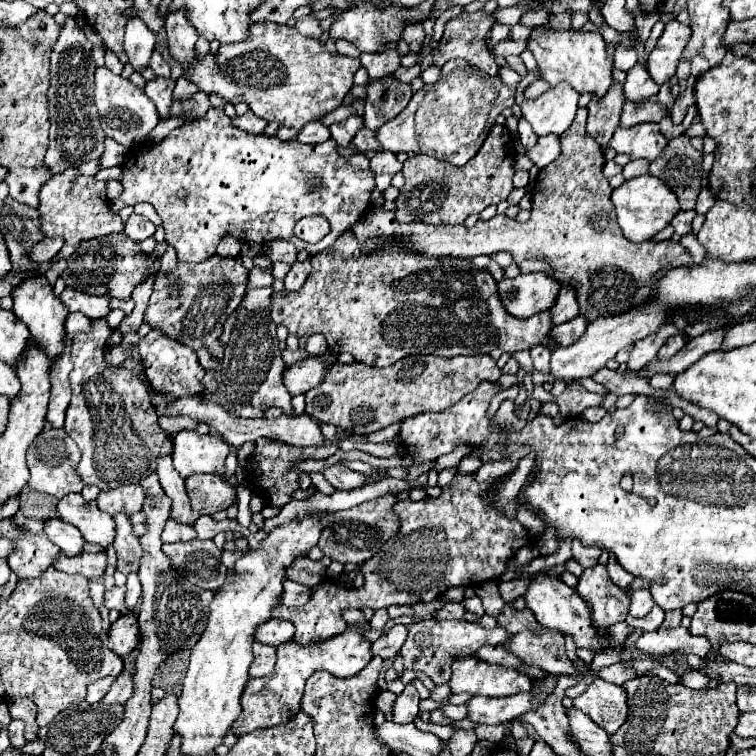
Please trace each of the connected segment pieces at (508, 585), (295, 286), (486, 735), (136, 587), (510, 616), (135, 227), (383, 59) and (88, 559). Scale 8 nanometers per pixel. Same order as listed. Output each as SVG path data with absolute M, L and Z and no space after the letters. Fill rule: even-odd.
M523 576L523 578L517 578L517 580L513 578L513 580L509 580L509 582L501 582L501 580L499 580L497 586L499 586L499 592L501 592L501 598L503 598L505 602L511 602L511 600L523 596L525 590L527 590L529 578L531 578L531 576Z
M303 260L303 262L295 262L289 270L289 274L285 276L285 288L287 290L299 290L303 286L303 282L307 280L309 276L309 270L311 270L311 260Z
M512 721L495 725L480 724L474 729L474 732L478 740L498 743L503 740L504 735L511 729L511 725Z
M131 572L131 574L127 574L127 596L125 596L127 608L129 610L137 608L139 598L141 598L141 582L139 582L137 572Z
M505 604L503 612L497 616L497 622L501 628L509 630L509 634L517 634L521 630L527 630L527 624L539 624L533 616L533 612L525 610L515 610L509 604Z
M131 214L129 220L127 220L127 226L125 226L125 234L133 240L145 240L149 236L155 234L155 224L149 222L145 216L139 216L139 214Z
M389 48L387 52L381 54L361 54L361 64L367 68L369 78L381 78L389 72L395 72L401 66L401 56L397 52L397 48Z
M99 552L99 554L77 554L73 558L59 554L57 560L53 562L53 566L57 570L63 570L67 574L81 574L85 578L95 578L101 576L105 572L105 562L107 562L107 554Z

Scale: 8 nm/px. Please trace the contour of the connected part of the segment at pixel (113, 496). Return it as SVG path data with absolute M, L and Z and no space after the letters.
M121 484L113 490L101 492L97 496L97 506L111 516L117 512L133 514L133 512L141 510L143 500L145 500L145 492L143 492L141 484Z

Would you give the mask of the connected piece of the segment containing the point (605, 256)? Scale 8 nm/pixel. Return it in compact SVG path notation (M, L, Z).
M579 108L575 114L575 120L565 134L561 134L561 156L551 162L547 168L539 172L539 178L533 188L533 208L531 208L531 218L527 222L517 222L507 216L495 216L487 222L479 220L473 228L467 228L463 224L459 226L431 226L423 222L413 222L413 224L399 224L395 220L395 214L385 212L381 208L375 208L369 212L361 222L357 222L351 230L355 232L361 252L367 254L369 250L375 248L375 244L367 244L367 240L403 240L411 244L411 250L421 252L425 256L463 256L463 258L475 258L479 254L495 254L495 252L509 252L513 260L519 264L523 260L533 260L533 258L543 258L549 262L549 266L555 270L555 278L563 284L569 284L577 292L577 302L579 302L579 316L583 316L587 322L615 314L615 312L625 312L637 304L641 304L647 294L651 294L651 286L655 284L657 278L661 278L667 270L677 268L677 266L689 266L693 260L689 252L673 240L665 242L629 242L623 234L621 228L617 226L615 210L611 204L611 186L609 180L603 176L603 164L605 156L601 146L591 138L585 130L587 122L587 108Z

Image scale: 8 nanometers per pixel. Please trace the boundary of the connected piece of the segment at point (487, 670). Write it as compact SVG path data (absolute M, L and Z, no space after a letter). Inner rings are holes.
M475 656L453 662L453 676L449 680L453 694L473 692L491 698L513 696L517 692L531 690L531 678L517 672L515 668L493 666L477 660Z

